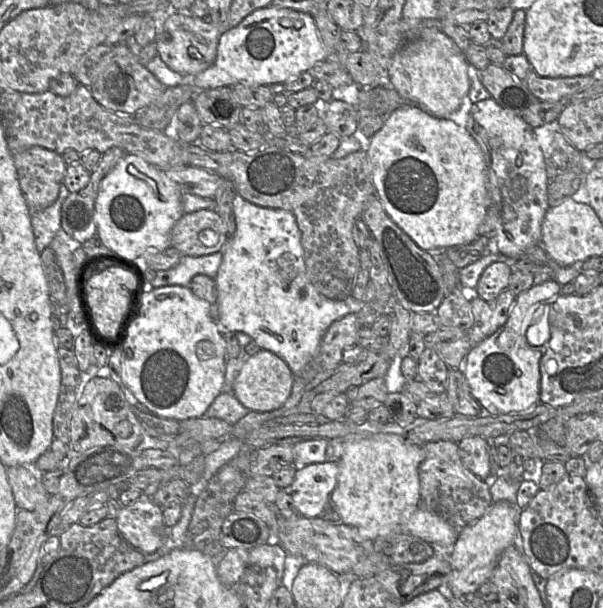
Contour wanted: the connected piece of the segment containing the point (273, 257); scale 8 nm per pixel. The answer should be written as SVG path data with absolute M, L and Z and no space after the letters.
M236 194L233 200L233 211L236 231L225 244L221 264L215 277L217 323L223 330L246 333L260 349L269 350L281 357L293 376L301 376L303 370L317 354L329 326L347 314L358 314L365 302L360 302L352 296L344 300L330 300L314 288L308 278L301 233L292 212L259 207L239 194Z

